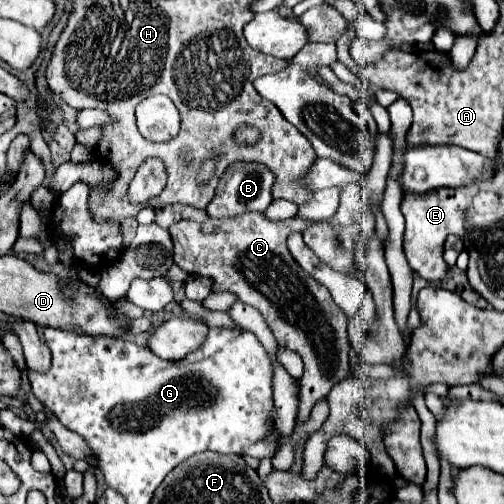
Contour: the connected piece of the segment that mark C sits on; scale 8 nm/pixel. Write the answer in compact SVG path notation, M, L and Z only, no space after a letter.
M245 212L235 218L225 220L213 220L199 224L193 220L181 220L175 222L169 232L173 236L175 244L175 264L188 274L197 274L203 278L209 278L213 282L213 292L231 292L237 296L239 302L249 304L257 308L271 328L273 336L277 338L279 346L285 346L293 352L297 352L303 358L305 374L301 378L301 406L299 406L299 422L305 422L313 404L323 400L331 388L345 380L351 370L351 342L347 338L347 318L341 312L341 308L333 302L329 290L319 284L315 278L311 278L289 254L287 250L287 238L293 232L303 232L307 224L313 224L305 218L289 218L283 222L271 222L263 218L259 212Z

